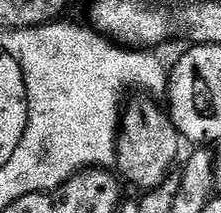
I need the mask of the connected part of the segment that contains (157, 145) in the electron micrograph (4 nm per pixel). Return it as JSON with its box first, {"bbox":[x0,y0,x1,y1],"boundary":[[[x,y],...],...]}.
{"bbox":[115,97,181,192],"boundary":[[[131,97],[126,99],[121,110],[119,142],[115,145],[115,166],[118,177],[124,183],[132,182],[139,192],[146,192],[157,188],[157,184],[161,184],[161,180],[165,180],[176,169],[180,161],[181,139],[177,128],[171,123],[168,111],[160,103],[159,107],[154,97]]]}

